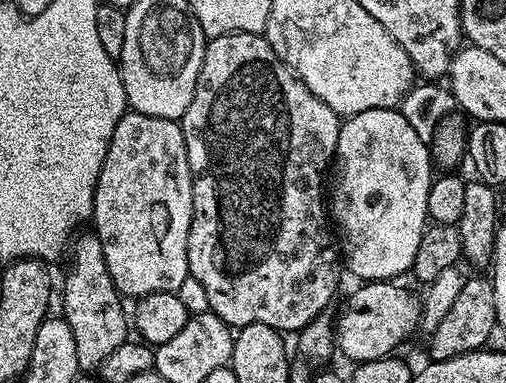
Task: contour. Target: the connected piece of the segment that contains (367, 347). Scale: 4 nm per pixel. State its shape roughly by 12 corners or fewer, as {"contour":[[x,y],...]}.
{"contour":[[366,282],[336,316],[336,348],[383,360],[422,322],[398,282]]}

